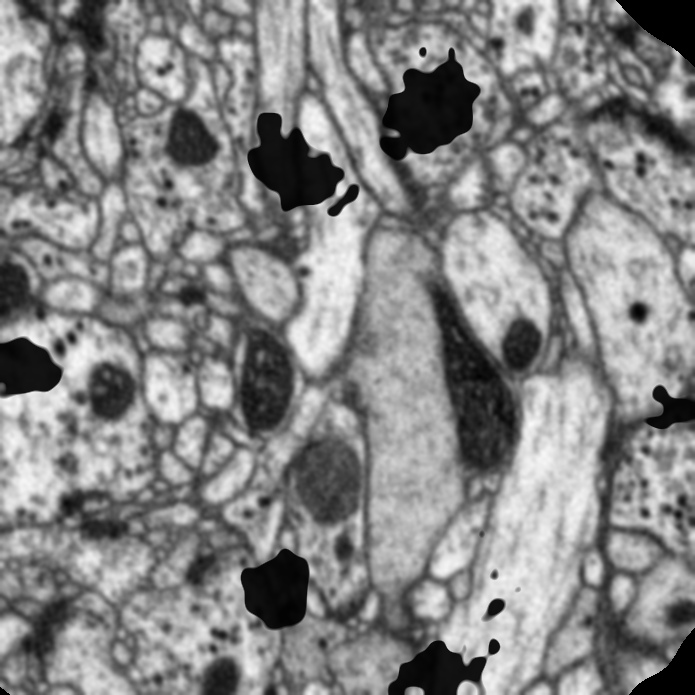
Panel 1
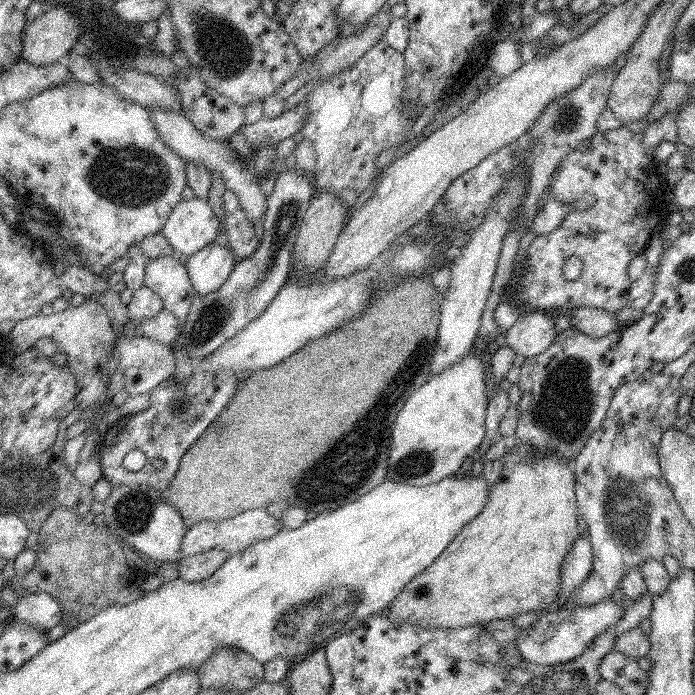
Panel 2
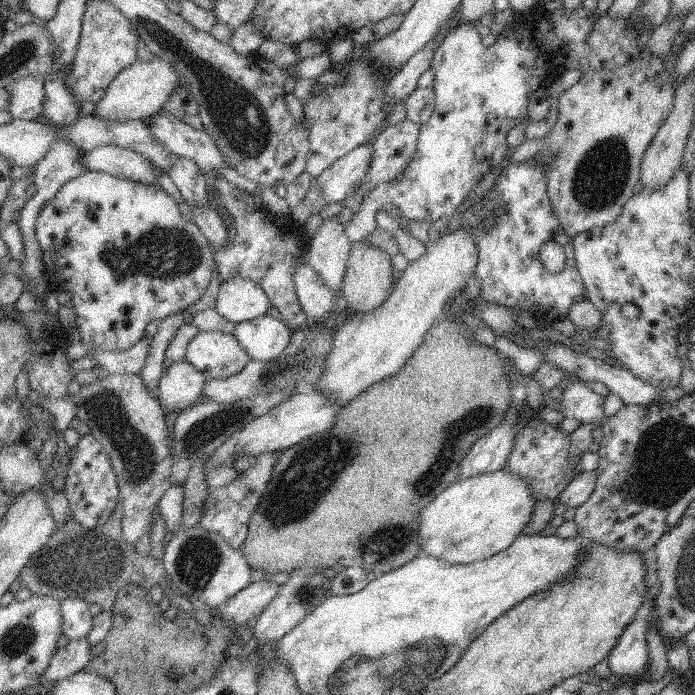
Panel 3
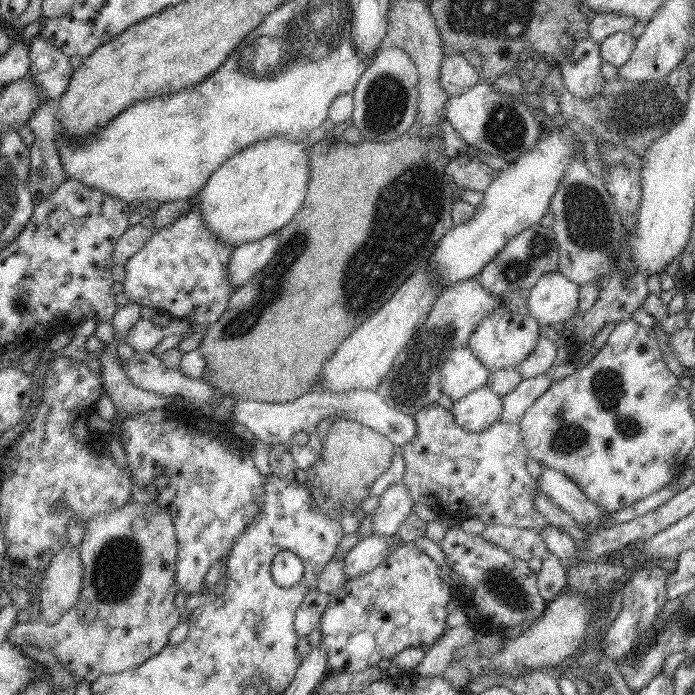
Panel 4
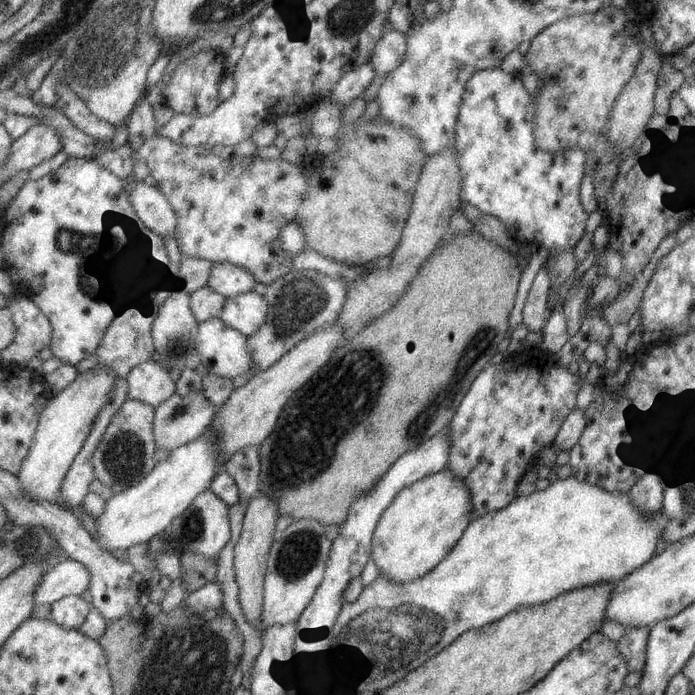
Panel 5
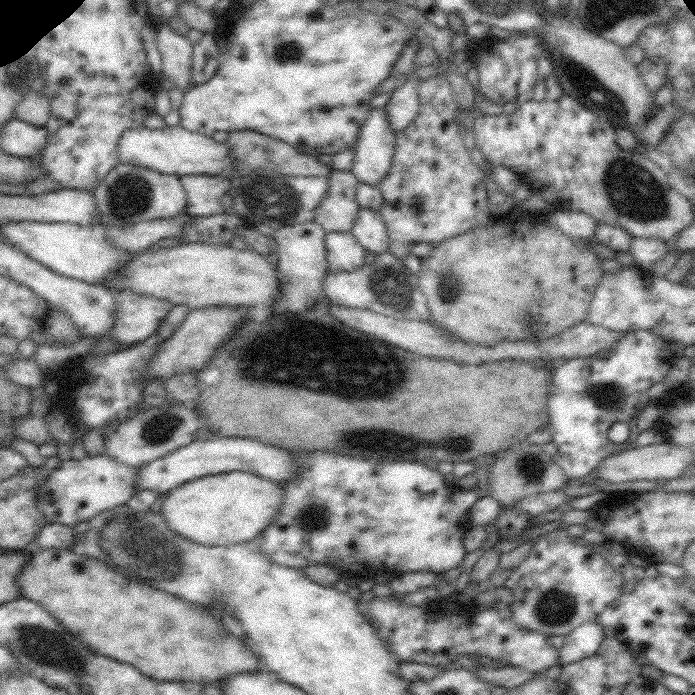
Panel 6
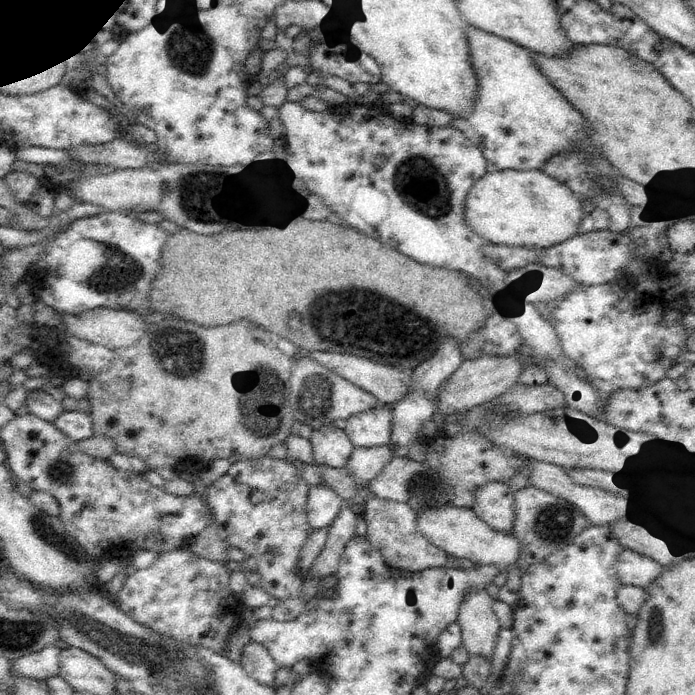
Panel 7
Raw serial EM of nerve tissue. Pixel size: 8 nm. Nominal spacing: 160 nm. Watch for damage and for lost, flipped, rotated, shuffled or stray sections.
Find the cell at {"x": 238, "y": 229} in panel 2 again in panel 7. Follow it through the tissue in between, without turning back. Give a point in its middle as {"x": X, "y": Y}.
{"x": 274, "y": 531}

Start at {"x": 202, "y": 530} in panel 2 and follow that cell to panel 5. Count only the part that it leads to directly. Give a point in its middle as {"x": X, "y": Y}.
{"x": 208, "y": 597}

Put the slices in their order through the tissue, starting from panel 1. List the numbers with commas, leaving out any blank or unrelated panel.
1, 2, 3, 4, 5, 6, 7

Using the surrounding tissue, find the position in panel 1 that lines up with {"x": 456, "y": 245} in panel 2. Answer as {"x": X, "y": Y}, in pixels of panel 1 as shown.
{"x": 353, "y": 179}

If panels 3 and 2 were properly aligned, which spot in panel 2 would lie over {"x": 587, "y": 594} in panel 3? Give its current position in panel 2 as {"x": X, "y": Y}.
{"x": 524, "y": 531}

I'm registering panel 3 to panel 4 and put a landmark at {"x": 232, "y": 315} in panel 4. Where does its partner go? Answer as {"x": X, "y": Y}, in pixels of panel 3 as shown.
{"x": 492, "y": 420}

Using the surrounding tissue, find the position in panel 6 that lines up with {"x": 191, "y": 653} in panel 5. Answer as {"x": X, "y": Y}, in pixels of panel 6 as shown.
{"x": 1, "y": 402}

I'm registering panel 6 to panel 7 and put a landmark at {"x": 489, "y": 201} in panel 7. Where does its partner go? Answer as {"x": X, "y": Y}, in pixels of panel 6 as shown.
{"x": 232, "y": 507}

